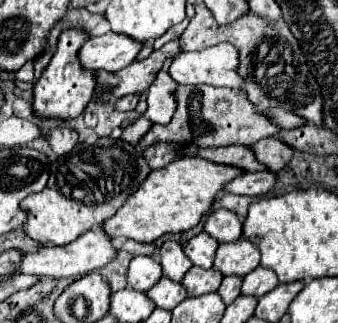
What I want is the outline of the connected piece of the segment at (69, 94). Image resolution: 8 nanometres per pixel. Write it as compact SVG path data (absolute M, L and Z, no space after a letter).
M71 29L71 31L61 33L57 53L53 55L51 63L47 65L47 69L35 81L35 87L33 87L33 113L39 119L65 119L65 121L75 119L85 111L87 103L91 101L93 87L95 87L95 75L93 71L81 69L77 61L77 49L81 47L81 43L85 43L87 37L89 35L81 29Z

